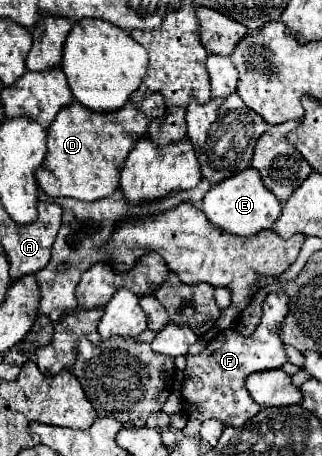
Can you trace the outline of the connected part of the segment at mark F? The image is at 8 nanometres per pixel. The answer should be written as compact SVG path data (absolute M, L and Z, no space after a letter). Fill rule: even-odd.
M282 292L268 294L262 304L262 310L264 310L262 320L250 336L242 336L234 328L226 328L208 342L204 352L196 356L188 356L186 372L184 372L186 378L182 386L182 396L184 396L182 412L186 416L192 416L196 420L218 418L222 420L224 426L242 426L260 410L260 406L248 394L244 380L252 372L272 370L286 364L284 344L276 328L282 324L284 316L288 314L288 296Z

